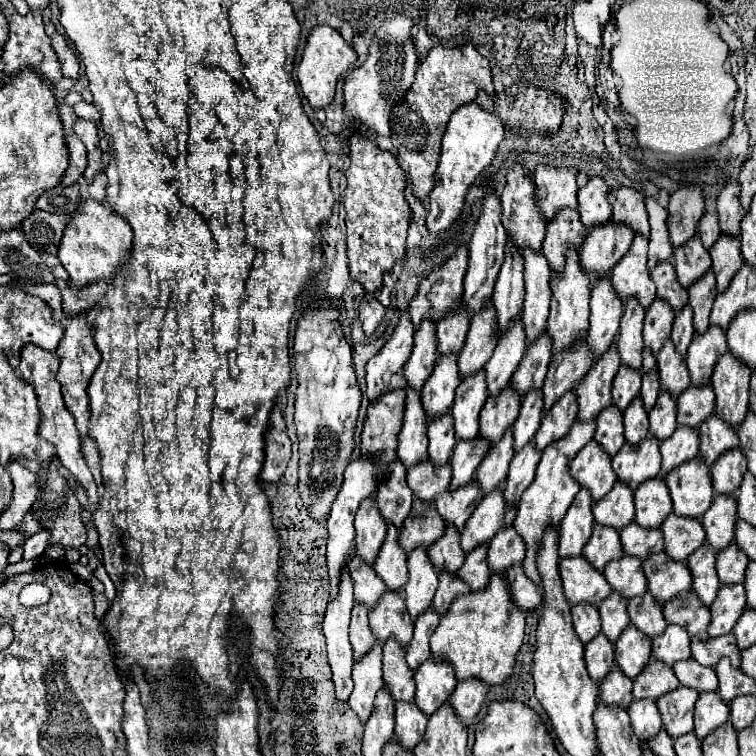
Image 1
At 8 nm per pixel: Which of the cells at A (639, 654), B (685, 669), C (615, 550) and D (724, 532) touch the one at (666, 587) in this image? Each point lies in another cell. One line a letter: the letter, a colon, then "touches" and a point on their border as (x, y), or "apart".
A: apart
B: apart
C: apart
D: apart

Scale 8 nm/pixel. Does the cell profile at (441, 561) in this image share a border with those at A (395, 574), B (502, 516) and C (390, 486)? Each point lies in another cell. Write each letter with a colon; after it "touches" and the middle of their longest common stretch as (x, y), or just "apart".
A: apart
B: touches (460, 545)
C: apart

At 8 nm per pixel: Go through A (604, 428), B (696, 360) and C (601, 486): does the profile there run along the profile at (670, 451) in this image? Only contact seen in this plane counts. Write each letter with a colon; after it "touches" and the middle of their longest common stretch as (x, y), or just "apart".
A: apart
B: apart
C: apart

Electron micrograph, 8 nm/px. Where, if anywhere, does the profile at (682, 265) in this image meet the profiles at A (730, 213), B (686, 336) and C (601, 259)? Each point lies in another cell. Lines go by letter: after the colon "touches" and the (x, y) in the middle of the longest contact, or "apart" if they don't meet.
A: apart
B: apart
C: apart

